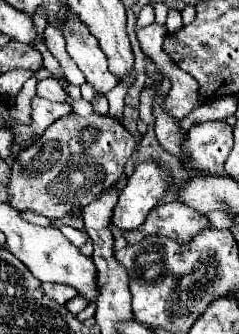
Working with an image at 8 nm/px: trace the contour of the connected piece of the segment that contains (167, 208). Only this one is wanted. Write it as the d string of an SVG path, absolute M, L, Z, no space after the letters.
M171 201L155 206L141 230L125 232L123 236L127 244L135 244L145 236L165 236L177 244L189 244L189 240L205 228L211 228L205 214L200 214L179 201Z

